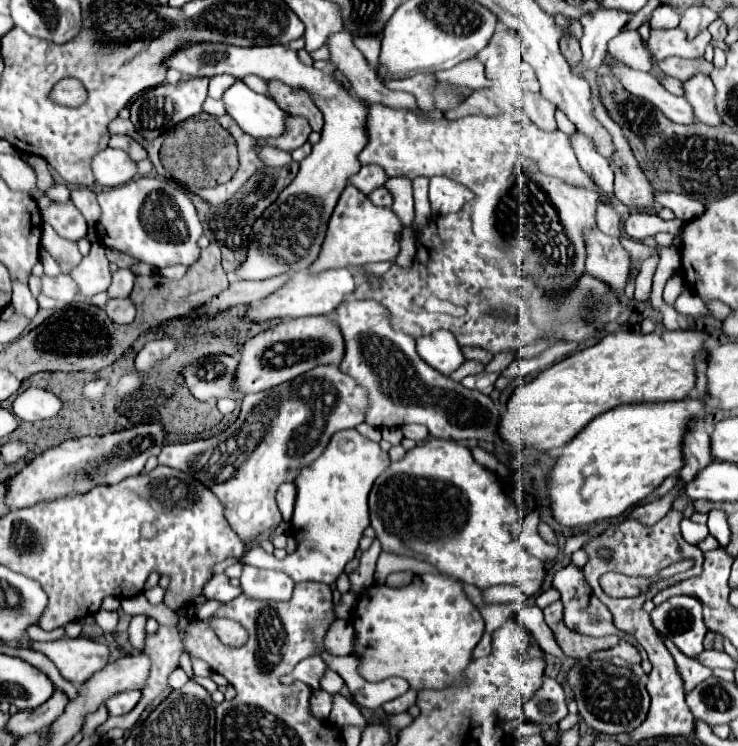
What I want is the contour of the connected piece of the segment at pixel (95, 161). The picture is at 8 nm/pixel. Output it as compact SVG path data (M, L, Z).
M106 148L92 158L92 170L96 184L100 186L122 186L136 176L136 164L122 150Z

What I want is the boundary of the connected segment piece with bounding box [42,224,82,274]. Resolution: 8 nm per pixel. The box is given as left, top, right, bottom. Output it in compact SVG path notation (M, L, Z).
M44 224L42 230L42 246L52 254L52 258L58 262L58 266L62 268L62 272L70 272L82 258L78 246L74 242L68 242L60 236L56 236L54 228L50 224Z

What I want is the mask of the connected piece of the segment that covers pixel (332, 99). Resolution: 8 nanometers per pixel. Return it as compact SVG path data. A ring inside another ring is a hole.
M196 44L196 48L184 48L184 52L178 52L176 56L172 56L172 60L168 60L168 68L176 68L176 70L180 70L184 74L190 74L190 76L206 76L206 78L216 76L216 74L232 74L236 78L244 78L246 74L256 74L264 80L280 80L280 82L284 82L292 88L306 90L312 96L314 104L324 114L324 128L322 128L320 142L314 144L312 154L300 162L300 172L292 180L292 184L278 196L274 206L268 206L264 210L262 218L252 226L250 244L248 244L248 258L236 272L242 280L266 280L266 278L272 278L272 276L278 276L278 274L284 274L284 272L306 270L320 254L330 216L332 216L332 212L338 204L338 198L340 198L342 190L348 184L348 178L352 174L356 174L362 166L360 160L358 160L358 154L368 144L366 122L368 122L368 106L370 104L366 100L358 98L356 94L348 92L348 88L344 88L334 74L326 74L324 70L316 70L314 66L304 64L300 60L298 52L290 50L288 46L236 48L236 46L226 46L226 44Z

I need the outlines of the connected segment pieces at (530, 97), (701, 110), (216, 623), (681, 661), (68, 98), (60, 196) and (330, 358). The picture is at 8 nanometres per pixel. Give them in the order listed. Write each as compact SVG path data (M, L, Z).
M528 92L524 96L524 102L522 102L522 110L524 114L534 122L538 124L540 128L544 130L552 130L556 128L556 120L554 120L554 104L548 102L546 98L542 98L538 92Z
M696 74L690 80L686 80L682 84L684 88L684 98L690 102L692 112L696 116L696 120L708 124L708 126L718 126L722 124L720 116L716 114L714 108L714 88L712 88L712 80L706 74Z
M212 620L212 626L216 628L216 634L220 636L220 640L228 646L236 646L236 642L242 644L246 640L244 628L240 628L240 624L232 620Z
M664 640L666 642L666 646L668 646L668 650L672 652L672 656L674 656L674 660L676 660L676 666L678 666L678 672L680 672L680 676L682 676L682 680L684 680L684 690L686 692L690 692L692 688L696 688L696 684L700 684L702 680L706 680L708 676L712 676L712 670L705 666L702 666L698 660L694 660L694 658L688 658L688 656L684 656L670 640Z
M66 78L54 86L50 98L56 100L58 104L64 104L64 106L80 106L86 100L86 90L78 80Z
M56 183L47 192L48 197L58 203L66 203L70 200L70 191L64 184Z
M306 316L284 320L276 324L276 328L270 328L268 332L254 336L254 340L248 340L240 348L242 360L238 368L236 388L240 388L240 394L262 392L290 382L316 366L340 366L344 358L344 348L344 336L334 318L330 316Z

